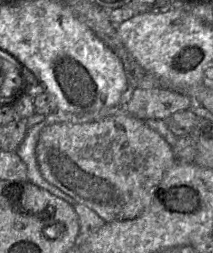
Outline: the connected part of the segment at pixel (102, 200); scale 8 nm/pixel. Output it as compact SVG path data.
M128 113L106 117L100 121L89 123L58 123L46 126L39 135L36 145L36 158L40 173L47 182L60 189L77 203L93 210L106 223L130 220L142 214L147 209L164 173L176 162L171 146L156 131L147 126L145 121Z

